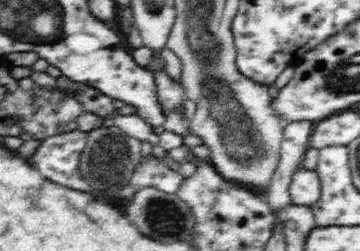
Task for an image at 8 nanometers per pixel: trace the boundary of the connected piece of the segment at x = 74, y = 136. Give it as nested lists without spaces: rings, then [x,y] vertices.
[[[79,129],[43,138],[33,154],[33,164],[49,180],[92,194],[92,186],[79,170],[80,156],[87,142],[88,132]]]

